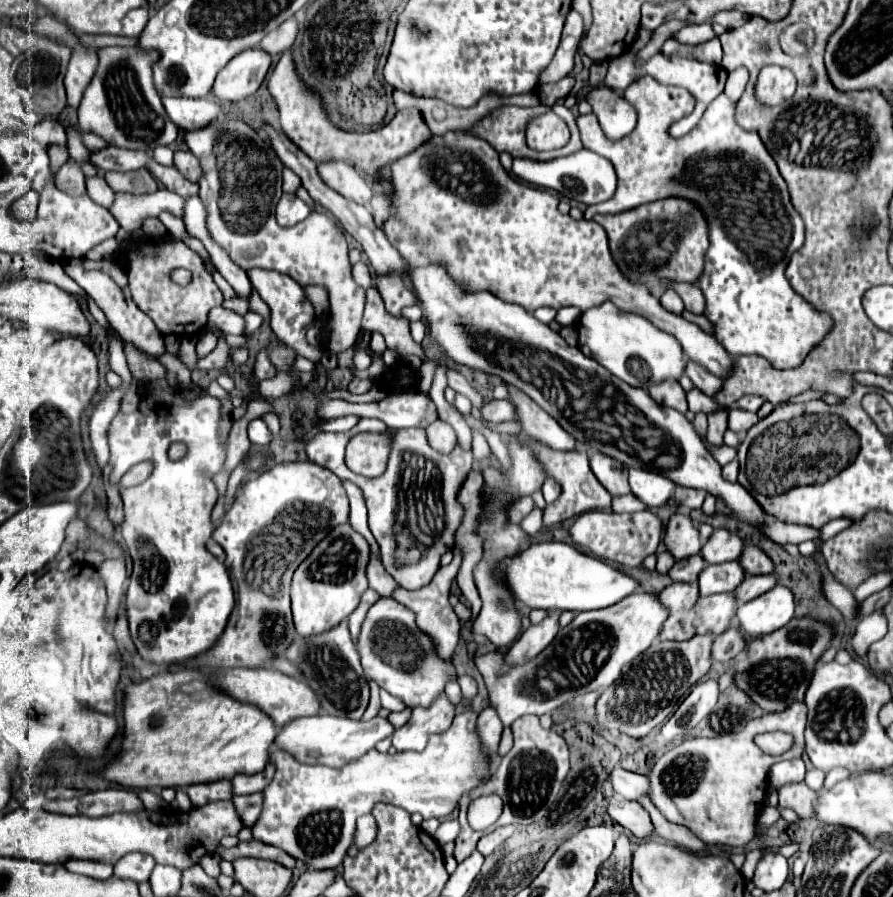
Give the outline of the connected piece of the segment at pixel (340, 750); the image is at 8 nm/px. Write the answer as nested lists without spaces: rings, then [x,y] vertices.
[[[322,714],[322,716],[312,716],[312,718],[304,716],[302,720],[290,720],[290,724],[284,724],[278,730],[274,742],[276,742],[276,746],[290,752],[300,762],[340,768],[340,766],[360,758],[362,754],[372,750],[376,746],[376,742],[380,742],[392,734],[394,734],[394,726],[382,716],[362,722],[362,720],[350,720],[350,718]]]

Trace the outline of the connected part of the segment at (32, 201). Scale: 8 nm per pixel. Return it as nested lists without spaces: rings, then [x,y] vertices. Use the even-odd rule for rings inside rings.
[[[30,190],[27,192],[22,200],[14,202],[14,206],[12,206],[12,214],[14,214],[14,218],[30,222],[35,220],[38,200],[39,196],[35,191]]]

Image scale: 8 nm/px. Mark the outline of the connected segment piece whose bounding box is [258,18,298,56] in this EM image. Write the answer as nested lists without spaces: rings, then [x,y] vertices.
[[[290,18],[284,24],[280,24],[274,32],[264,36],[262,42],[258,44],[258,48],[268,52],[270,56],[278,56],[278,54],[286,52],[294,44],[296,34],[298,34],[298,24],[294,22],[294,18]]]

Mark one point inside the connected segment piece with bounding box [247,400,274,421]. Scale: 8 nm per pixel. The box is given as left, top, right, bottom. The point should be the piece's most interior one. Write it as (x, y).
(257, 408)

